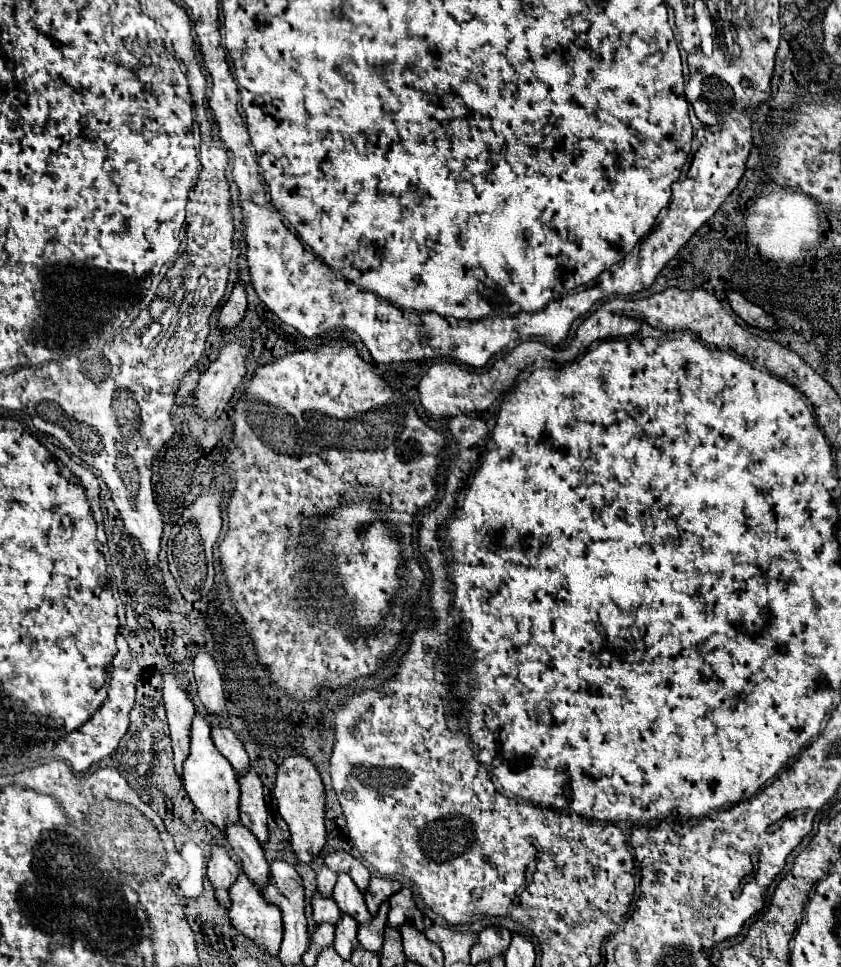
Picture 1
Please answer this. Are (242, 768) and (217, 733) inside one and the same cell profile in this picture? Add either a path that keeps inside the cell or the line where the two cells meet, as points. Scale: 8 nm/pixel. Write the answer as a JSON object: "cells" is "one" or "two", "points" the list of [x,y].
{"cells":"one","points":[[227,746]]}

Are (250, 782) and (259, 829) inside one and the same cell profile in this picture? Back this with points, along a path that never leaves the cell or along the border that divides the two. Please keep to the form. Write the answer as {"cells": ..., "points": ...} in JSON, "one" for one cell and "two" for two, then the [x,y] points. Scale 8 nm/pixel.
{"cells":"one","points":[[259,811]]}

